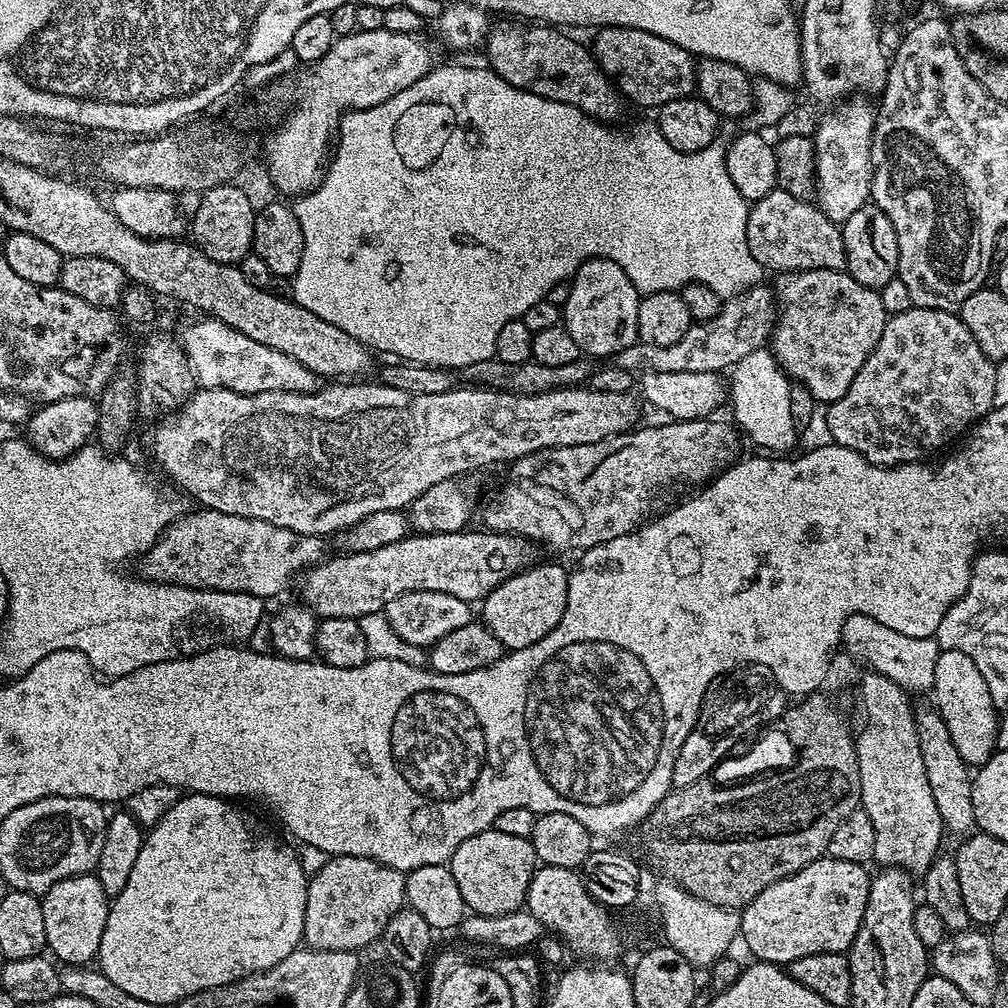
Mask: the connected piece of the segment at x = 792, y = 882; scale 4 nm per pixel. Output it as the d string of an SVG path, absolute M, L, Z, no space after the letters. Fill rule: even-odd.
M821 858L810 862L792 876L766 886L766 890L762 890L762 894L758 894L758 898L754 898L754 902L747 904L739 913L739 935L742 942L744 940L745 946L756 955L753 957L757 961L781 966L790 965L798 958L806 958L806 954L847 953L866 914L866 898L870 883L870 872L866 869L868 868L864 864Z

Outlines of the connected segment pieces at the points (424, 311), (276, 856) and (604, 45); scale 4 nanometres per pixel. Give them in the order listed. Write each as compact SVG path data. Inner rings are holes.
M456 64L450 65L449 68L433 67L421 80L414 82L414 86L406 86L406 90L394 94L389 100L382 102L378 106L357 108L355 112L344 113L340 118L338 135L334 140L334 151L326 164L324 179L311 192L305 192L303 196L299 197L294 204L298 226L302 228L302 242L304 245L302 246L302 262L298 266L294 279L291 281L291 284L293 283L293 293L291 292L291 295L297 304L300 304L306 310L310 310L310 314L318 314L318 318L338 326L338 330L346 330L346 334L350 334L355 340L362 342L369 350L375 350L377 353L379 353L378 351L389 352L392 355L389 357L399 358L401 361L413 364L429 364L432 368L462 370L466 366L474 366L474 362L486 362L493 359L496 355L498 334L501 333L504 325L511 320L521 319L526 314L526 310L530 310L530 306L534 306L534 302L545 299L547 291L555 283L563 280L571 281L576 271L588 260L609 260L618 266L622 266L622 270L630 278L630 282L634 282L634 286L642 294L674 292L681 290L692 281L709 287L710 290L721 298L737 296L739 292L745 292L748 288L757 287L763 281L760 279L766 276L766 270L757 262L754 254L750 254L750 246L746 242L746 222L748 221L750 204L749 201L742 198L742 194L738 194L738 186L734 186L734 182L730 182L730 174L726 170L726 162L724 161L725 145L717 142L697 152L683 152L682 150L674 150L674 146L670 146L670 142L666 142L666 138L662 138L662 134L655 123L636 124L629 132L615 132L612 128L615 127L599 120L593 120L592 117L574 106L563 104L562 102L554 102L550 98L542 98L533 92L510 86L510 82L506 82L497 72L493 72L487 67L459 68Z
M181 795L179 802L170 806L153 828L147 829L142 850L138 850L138 858L134 861L134 870L130 870L130 879L127 880L126 886L122 886L122 894L118 894L111 901L106 930L102 930L98 967L106 974L106 978L110 978L110 982L114 982L114 986L126 990L126 994L134 994L134 998L142 998L142 1002L154 1002L158 1006L179 1005L182 998L198 994L198 990L222 986L241 980L244 976L252 976L256 972L265 972L270 966L282 962L286 954L301 947L309 877L305 876L302 870L299 855L293 849L291 852L280 844L255 840L251 830L244 825L243 818L228 804L231 803L219 796Z
M601 28L595 33L596 41L590 44L600 68L614 81L614 87L621 97L633 100L644 108L659 109L661 104L677 100L680 96L690 96L696 92L697 61L691 52L680 48L674 42L662 38L658 34L650 34L646 30L633 28Z

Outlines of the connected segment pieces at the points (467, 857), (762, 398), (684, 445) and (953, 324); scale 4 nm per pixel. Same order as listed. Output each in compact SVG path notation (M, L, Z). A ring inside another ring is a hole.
M495 830L466 838L450 861L454 882L462 890L465 909L484 916L506 915L525 907L528 887L538 867L536 851L529 838L514 838Z
M767 347L746 354L745 358L730 370L728 396L730 404L732 400L735 416L733 419L741 431L744 434L746 432L756 445L762 447L759 449L763 451L784 454L787 453L784 451L798 442L798 429L793 422L790 409L791 383L791 379L785 375L783 368Z
M704 417L696 420L670 420L664 422L668 424L656 426L643 425L635 430L608 436L597 443L550 447L523 456L511 463L501 502L490 505L484 514L485 527L493 532L520 535L540 544L543 541L556 550L587 550L594 545L625 536L639 527L645 519L644 514L651 510L656 494L662 488L682 482L705 483L731 461L730 456L736 450L739 433L733 423L716 419Z
M913 307L910 319L912 328L889 326L884 329L870 358L862 362L862 370L854 374L850 390L846 390L842 398L826 408L828 429L833 441L883 468L893 468L896 464L915 464L931 457L928 456L931 452L946 447L951 440L959 441L994 407L996 364L982 354L978 342L974 342L959 315L955 311Z

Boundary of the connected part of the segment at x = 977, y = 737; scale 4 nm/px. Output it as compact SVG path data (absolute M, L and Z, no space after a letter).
M942 650L934 668L934 706L947 724L950 738L969 766L984 764L995 751L996 731L999 728L998 710L989 694L989 687L968 654L958 650Z

